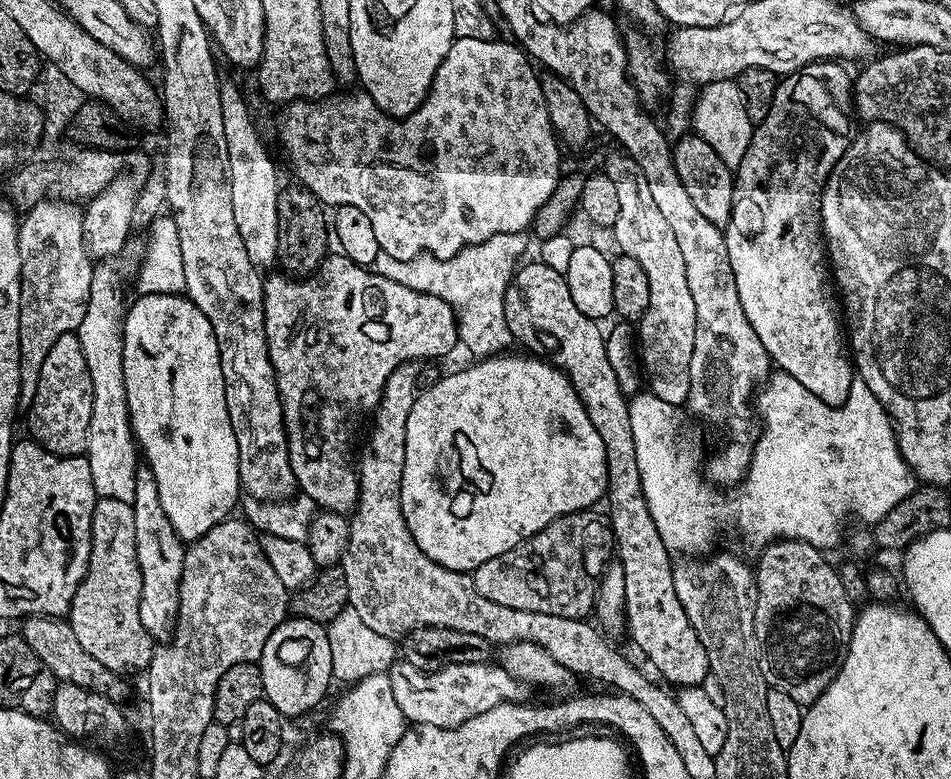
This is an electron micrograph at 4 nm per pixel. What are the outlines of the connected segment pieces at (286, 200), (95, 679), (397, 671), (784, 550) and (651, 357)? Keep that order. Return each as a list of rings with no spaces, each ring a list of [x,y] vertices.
[[[299,182],[291,183],[285,183],[277,194],[277,261],[289,277],[308,278],[320,267],[325,256],[329,255],[330,220],[325,205],[320,203],[320,199],[309,188]]]
[[[29,616],[23,621],[24,629],[22,635],[30,650],[38,654],[38,658],[46,665],[57,681],[82,686],[83,688],[93,688],[96,692],[101,692],[103,696],[109,696],[111,700],[123,701],[124,684],[117,673],[110,671],[102,662],[98,662],[88,653],[78,642],[78,637],[74,630],[68,625],[67,619],[55,616]]]
[[[402,658],[397,659],[386,675],[390,678],[390,690],[394,690],[394,702],[402,710],[405,721],[426,726],[453,728],[462,726],[478,714],[486,714],[499,704],[511,704],[525,699],[525,685],[514,679],[499,663],[451,664],[433,672],[410,666]]]
[[[773,540],[759,549],[758,556],[760,561],[754,564],[754,640],[758,645],[760,669],[769,689],[782,690],[794,702],[807,706],[824,693],[838,674],[848,652],[858,608],[846,596],[837,569],[821,549],[801,540]]]
[[[615,151],[605,158],[602,171],[618,186],[618,218],[614,225],[616,244],[620,247],[617,249],[623,255],[638,258],[638,262],[642,262],[642,270],[646,270],[646,278],[650,278],[650,306],[638,321],[638,356],[642,361],[642,372],[647,387],[654,395],[662,398],[662,402],[680,406],[690,394],[690,360],[694,354],[696,330],[694,297],[690,295],[690,286],[686,286],[686,262],[670,222],[666,222],[664,215],[658,211],[654,194],[650,194],[650,186],[646,186],[646,174],[642,174],[642,166],[638,166],[638,162],[634,162],[634,158],[630,158],[627,152]]]

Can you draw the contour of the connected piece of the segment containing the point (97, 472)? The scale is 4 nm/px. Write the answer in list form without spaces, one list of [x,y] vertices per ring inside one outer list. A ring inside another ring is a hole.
[[[100,262],[92,269],[90,302],[78,329],[82,355],[86,357],[86,366],[90,370],[90,382],[94,382],[94,410],[90,414],[86,455],[97,497],[118,498],[118,502],[132,505],[138,445],[136,437],[132,435],[132,426],[128,423],[128,403],[122,370],[126,300],[124,304],[124,280],[120,277],[119,270],[108,264],[111,263]]]

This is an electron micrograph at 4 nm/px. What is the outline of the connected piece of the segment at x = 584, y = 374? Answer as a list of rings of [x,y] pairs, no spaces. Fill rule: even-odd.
[[[527,264],[517,267],[508,289],[504,291],[504,324],[510,326],[513,341],[524,347],[521,349],[537,357],[547,358],[568,375],[568,380],[574,386],[590,422],[594,422],[594,430],[598,430],[598,438],[602,438],[608,467],[606,516],[610,521],[611,535],[614,540],[616,536],[616,544],[620,547],[618,566],[623,569],[626,578],[626,632],[632,635],[633,642],[648,655],[649,662],[669,680],[669,685],[676,684],[675,686],[680,688],[703,685],[706,681],[704,679],[709,679],[710,676],[708,655],[690,618],[687,617],[686,610],[682,608],[682,602],[678,600],[672,577],[673,557],[662,542],[662,534],[658,534],[658,526],[654,526],[654,518],[650,518],[650,506],[642,490],[642,474],[638,474],[638,450],[634,450],[634,430],[630,430],[629,397],[618,386],[618,378],[614,378],[614,366],[610,366],[610,358],[606,354],[605,333],[600,333],[601,325],[597,321],[591,320],[589,316],[582,314],[582,310],[578,310],[578,306],[574,306],[574,298],[570,298],[568,277],[561,269],[559,272],[548,264]]]

